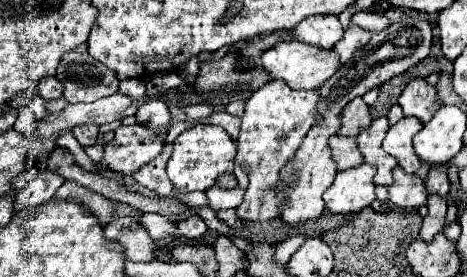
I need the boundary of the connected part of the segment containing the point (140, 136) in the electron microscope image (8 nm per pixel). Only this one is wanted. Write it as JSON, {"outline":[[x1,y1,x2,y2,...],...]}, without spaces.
{"outline":[[132,125,132,127,118,127,114,139,104,147,104,163,122,175,134,175,140,167,148,165,162,153,162,141,156,137,154,131]]}

